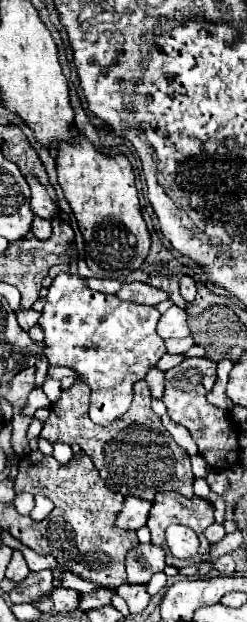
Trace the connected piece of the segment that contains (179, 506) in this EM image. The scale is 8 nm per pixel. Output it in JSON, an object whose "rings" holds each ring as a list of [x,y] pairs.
{"rings":[[[158,492],[158,494],[154,496],[152,508],[150,508],[150,512],[148,512],[148,522],[146,522],[146,526],[148,526],[150,536],[152,536],[150,542],[156,544],[156,546],[160,546],[160,548],[164,548],[164,552],[166,552],[166,564],[168,564],[168,566],[176,566],[176,568],[184,568],[184,566],[188,566],[188,564],[200,562],[200,558],[188,558],[188,560],[174,558],[172,552],[168,550],[168,546],[166,546],[166,538],[164,538],[166,528],[168,528],[170,524],[184,524],[184,526],[192,528],[192,530],[198,534],[198,538],[200,538],[198,556],[202,556],[202,554],[208,550],[208,542],[206,542],[206,538],[204,538],[204,530],[206,530],[212,522],[214,522],[214,508],[212,508],[210,502],[206,502],[206,500],[202,500],[202,498],[190,498],[190,500],[188,500],[188,498],[182,498],[180,494],[174,494],[174,492]]]}

